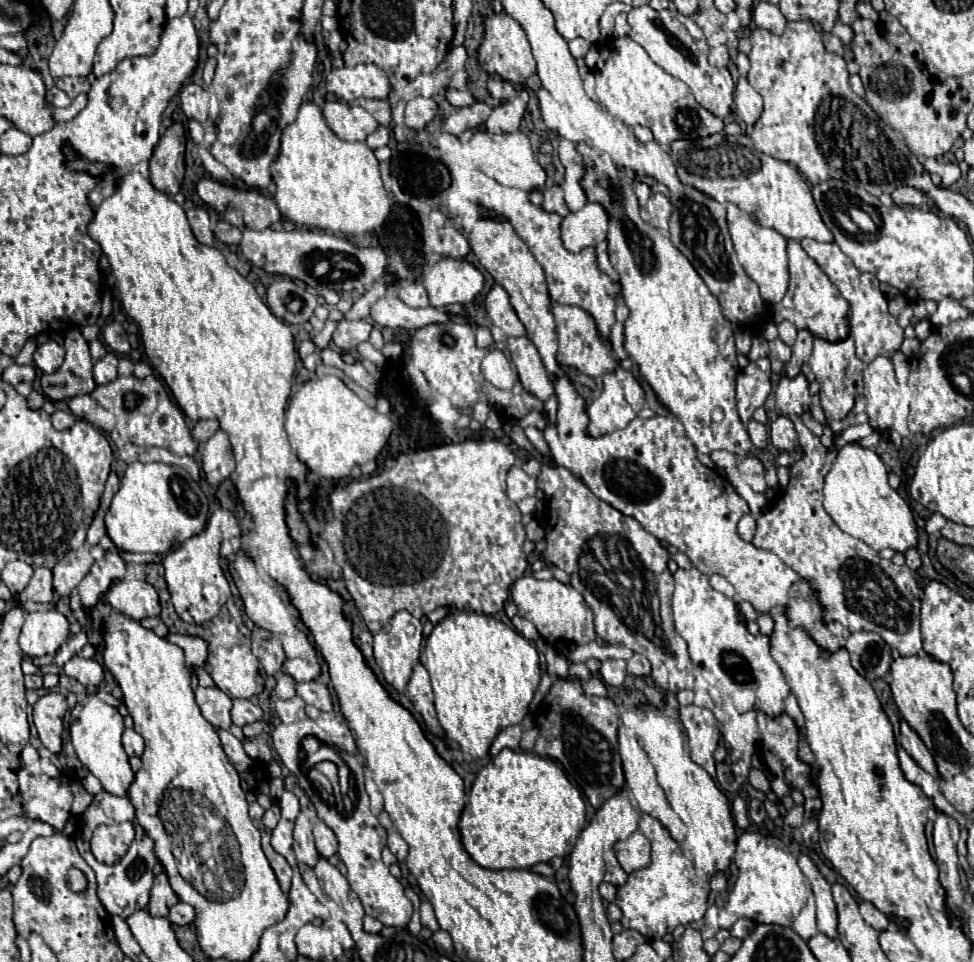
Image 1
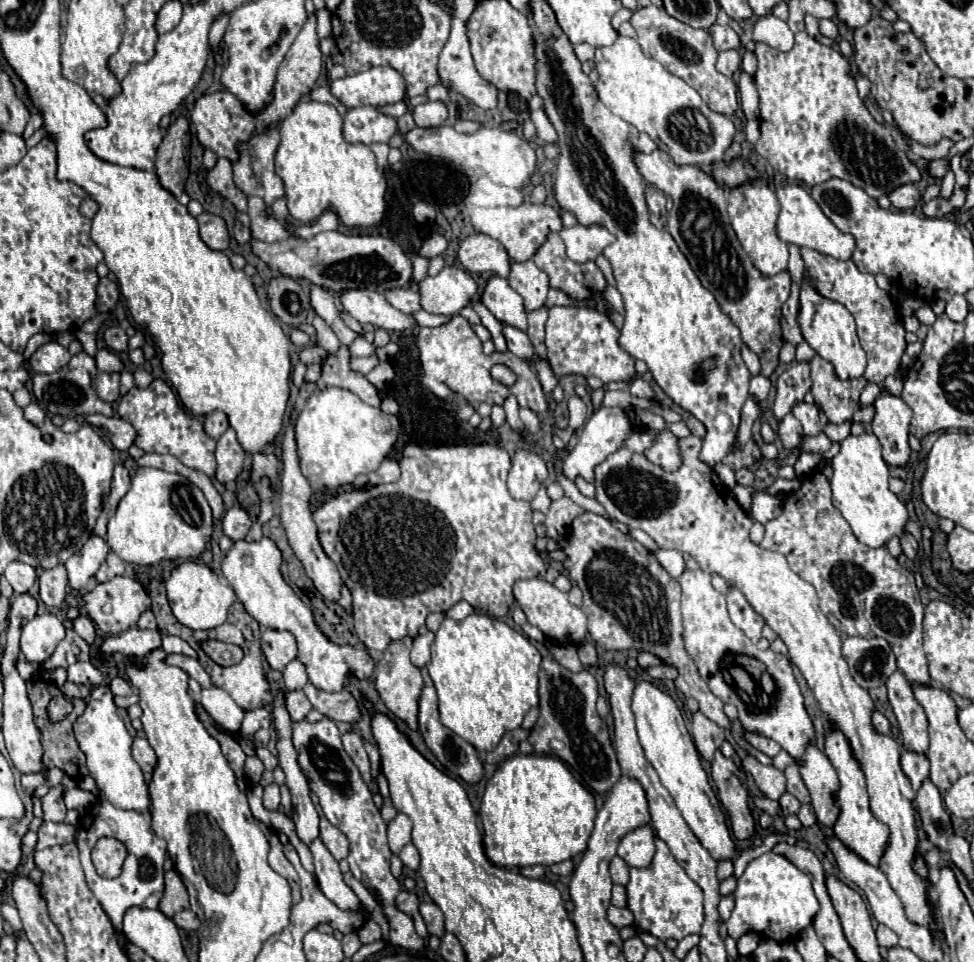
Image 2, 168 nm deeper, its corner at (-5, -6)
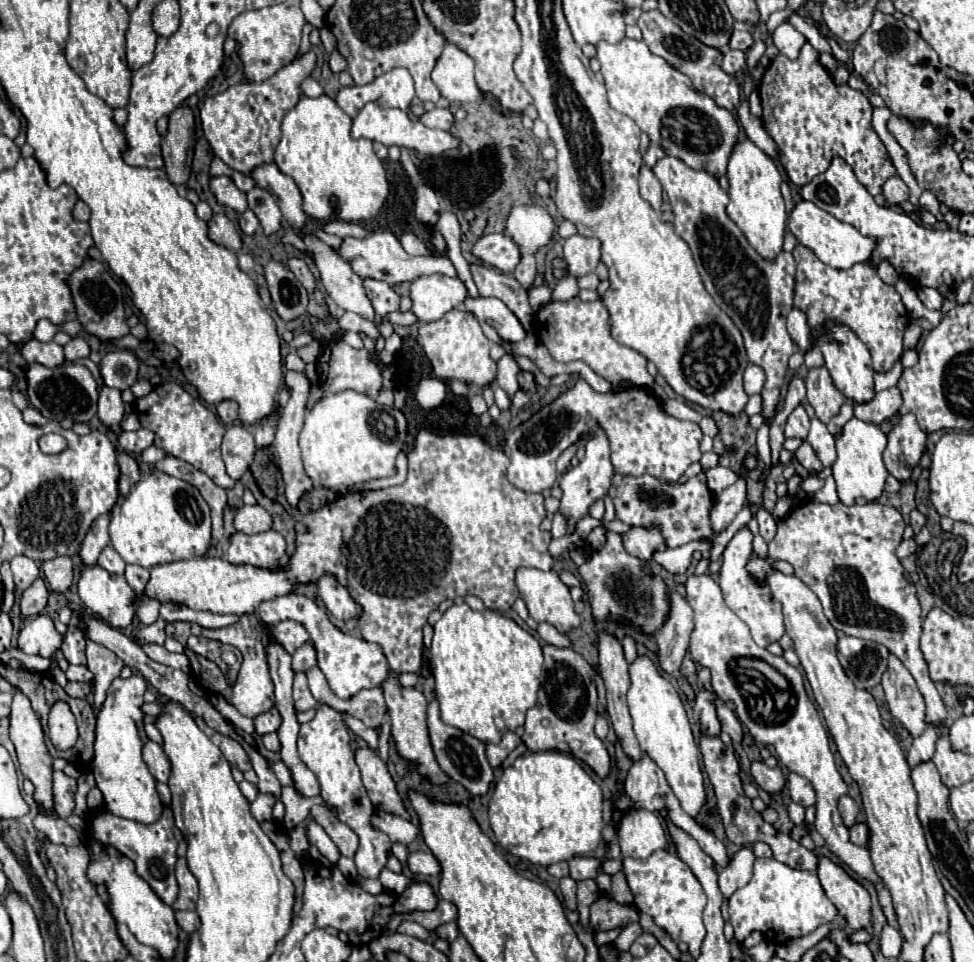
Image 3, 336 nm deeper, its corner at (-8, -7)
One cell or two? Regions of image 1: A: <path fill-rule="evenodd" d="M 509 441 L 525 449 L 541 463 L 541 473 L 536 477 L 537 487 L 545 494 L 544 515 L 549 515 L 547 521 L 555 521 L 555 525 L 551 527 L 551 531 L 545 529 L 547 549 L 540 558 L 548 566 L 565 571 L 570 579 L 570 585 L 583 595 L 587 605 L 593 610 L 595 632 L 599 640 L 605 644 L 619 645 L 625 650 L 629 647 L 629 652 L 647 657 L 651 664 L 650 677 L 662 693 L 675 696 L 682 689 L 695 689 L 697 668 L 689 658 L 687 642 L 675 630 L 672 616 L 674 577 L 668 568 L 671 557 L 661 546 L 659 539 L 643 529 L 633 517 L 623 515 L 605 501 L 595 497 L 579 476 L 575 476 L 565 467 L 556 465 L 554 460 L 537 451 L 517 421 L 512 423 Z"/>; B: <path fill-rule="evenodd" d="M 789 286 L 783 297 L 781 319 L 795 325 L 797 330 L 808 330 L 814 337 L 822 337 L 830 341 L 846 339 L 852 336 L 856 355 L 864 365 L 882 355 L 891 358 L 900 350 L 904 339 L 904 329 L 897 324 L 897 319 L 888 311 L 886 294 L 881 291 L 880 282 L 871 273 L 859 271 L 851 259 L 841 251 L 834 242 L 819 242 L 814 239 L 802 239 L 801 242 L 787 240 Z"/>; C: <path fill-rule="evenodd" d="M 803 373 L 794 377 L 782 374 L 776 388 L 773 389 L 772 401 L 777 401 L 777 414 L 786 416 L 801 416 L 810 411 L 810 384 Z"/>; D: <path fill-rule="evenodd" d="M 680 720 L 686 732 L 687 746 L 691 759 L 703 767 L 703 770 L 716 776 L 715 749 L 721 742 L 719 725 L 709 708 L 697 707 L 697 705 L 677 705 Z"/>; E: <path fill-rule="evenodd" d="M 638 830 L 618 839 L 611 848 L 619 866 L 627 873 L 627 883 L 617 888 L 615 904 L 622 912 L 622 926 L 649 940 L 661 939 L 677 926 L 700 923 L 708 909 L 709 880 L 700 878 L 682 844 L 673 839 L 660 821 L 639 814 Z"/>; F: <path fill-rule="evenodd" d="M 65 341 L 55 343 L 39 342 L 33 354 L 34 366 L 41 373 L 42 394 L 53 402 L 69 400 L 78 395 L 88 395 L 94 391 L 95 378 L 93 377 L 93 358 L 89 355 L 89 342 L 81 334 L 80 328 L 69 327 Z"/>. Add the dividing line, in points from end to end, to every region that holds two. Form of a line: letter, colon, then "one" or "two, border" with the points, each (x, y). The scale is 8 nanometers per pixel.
A: one
B: two, border (800, 242), (799, 244), (804, 252), (848, 303), (850, 335)
C: one
D: one
E: two, border (637, 830), (650, 844), (650, 861), (647, 866), (628, 874)
F: two, border (61, 342), (64, 355), (58, 369), (41, 374)

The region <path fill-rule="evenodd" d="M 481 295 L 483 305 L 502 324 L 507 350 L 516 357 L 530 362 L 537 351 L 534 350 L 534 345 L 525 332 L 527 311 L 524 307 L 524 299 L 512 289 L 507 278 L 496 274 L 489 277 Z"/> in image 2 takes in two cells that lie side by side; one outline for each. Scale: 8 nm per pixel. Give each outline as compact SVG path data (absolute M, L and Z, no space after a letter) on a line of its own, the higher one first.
M493 274L489 277L481 294L481 301L501 324L513 325L521 331L527 330L527 311L524 299L514 291L507 278Z
M502 324L502 333L505 337L507 350L516 357L530 362L532 356L537 354L525 331L521 331L521 329L513 327L513 325Z

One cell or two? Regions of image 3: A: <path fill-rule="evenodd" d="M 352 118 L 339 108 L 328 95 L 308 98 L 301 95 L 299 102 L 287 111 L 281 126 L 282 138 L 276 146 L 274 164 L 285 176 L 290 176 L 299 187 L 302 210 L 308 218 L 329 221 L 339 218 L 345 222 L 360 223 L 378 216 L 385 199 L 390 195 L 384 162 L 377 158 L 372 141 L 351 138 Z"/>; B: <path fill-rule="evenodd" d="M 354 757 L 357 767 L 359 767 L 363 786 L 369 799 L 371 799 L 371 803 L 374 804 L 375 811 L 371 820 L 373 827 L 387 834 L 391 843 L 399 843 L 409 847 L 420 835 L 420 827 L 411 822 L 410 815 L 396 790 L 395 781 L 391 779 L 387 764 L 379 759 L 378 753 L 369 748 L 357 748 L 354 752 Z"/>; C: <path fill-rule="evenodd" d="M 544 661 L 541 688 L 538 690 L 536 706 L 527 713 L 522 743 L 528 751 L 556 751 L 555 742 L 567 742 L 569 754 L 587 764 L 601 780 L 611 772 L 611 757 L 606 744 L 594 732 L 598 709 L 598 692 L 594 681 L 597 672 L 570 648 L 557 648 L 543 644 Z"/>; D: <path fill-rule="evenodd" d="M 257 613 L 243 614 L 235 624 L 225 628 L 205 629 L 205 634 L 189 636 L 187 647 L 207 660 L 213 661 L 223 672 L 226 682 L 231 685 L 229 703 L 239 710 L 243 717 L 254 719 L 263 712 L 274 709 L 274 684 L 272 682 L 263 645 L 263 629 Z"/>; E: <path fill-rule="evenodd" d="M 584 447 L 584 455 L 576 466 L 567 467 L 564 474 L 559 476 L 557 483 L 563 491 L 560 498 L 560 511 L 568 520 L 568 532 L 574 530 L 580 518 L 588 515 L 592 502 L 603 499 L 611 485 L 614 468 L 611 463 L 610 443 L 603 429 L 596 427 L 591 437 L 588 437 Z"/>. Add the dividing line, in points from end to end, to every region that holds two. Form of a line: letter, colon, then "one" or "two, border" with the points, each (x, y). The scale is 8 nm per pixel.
A: one
B: two, border (375, 810), (383, 809), (409, 819)
C: one
D: two, border (201, 636), (219, 639), (240, 651), (242, 661), (232, 685)
E: one

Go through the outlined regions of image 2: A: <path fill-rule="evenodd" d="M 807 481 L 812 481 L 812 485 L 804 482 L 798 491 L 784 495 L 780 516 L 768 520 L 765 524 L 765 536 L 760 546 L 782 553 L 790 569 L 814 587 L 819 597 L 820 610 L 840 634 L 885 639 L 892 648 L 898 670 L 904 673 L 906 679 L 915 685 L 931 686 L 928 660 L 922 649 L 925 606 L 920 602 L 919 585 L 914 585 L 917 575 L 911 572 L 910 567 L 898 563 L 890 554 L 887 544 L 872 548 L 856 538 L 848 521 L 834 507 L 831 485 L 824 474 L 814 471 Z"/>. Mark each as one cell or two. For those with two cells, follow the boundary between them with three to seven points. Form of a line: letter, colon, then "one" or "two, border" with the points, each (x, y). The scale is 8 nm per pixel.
A: one

